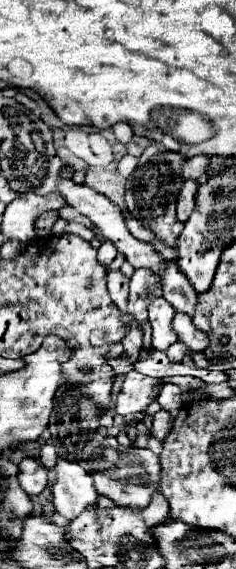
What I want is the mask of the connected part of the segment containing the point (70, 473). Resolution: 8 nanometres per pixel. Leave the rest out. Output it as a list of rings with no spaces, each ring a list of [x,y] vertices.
[[[58,459],[56,465],[58,483],[54,485],[54,505],[56,511],[68,519],[76,519],[84,509],[96,509],[98,491],[90,473],[86,473],[78,463]]]

